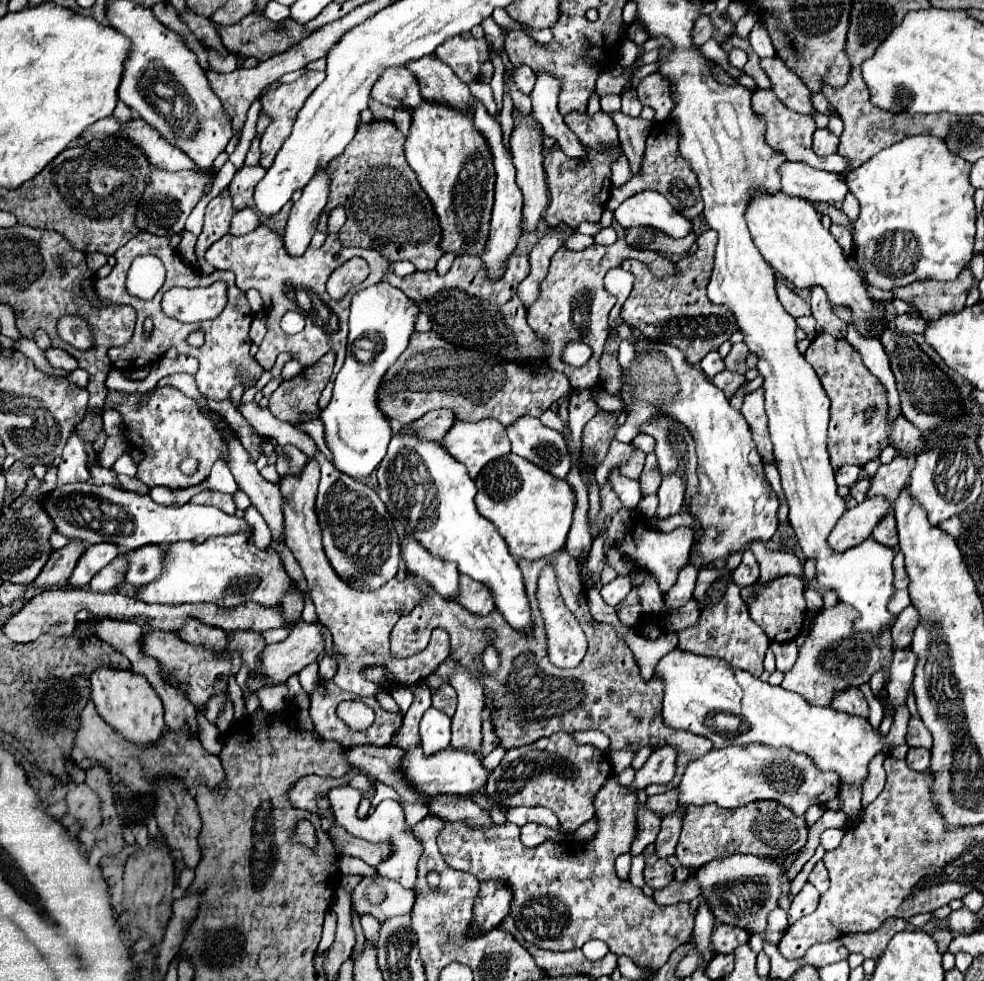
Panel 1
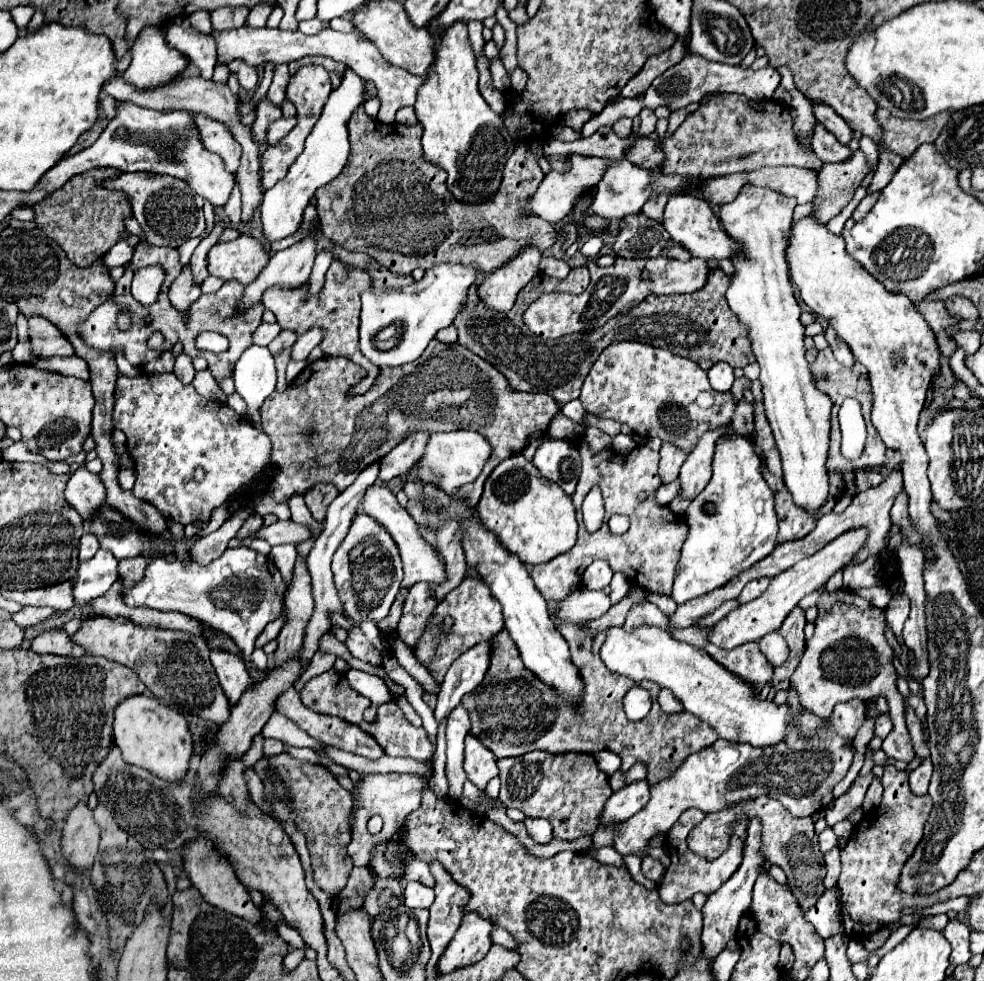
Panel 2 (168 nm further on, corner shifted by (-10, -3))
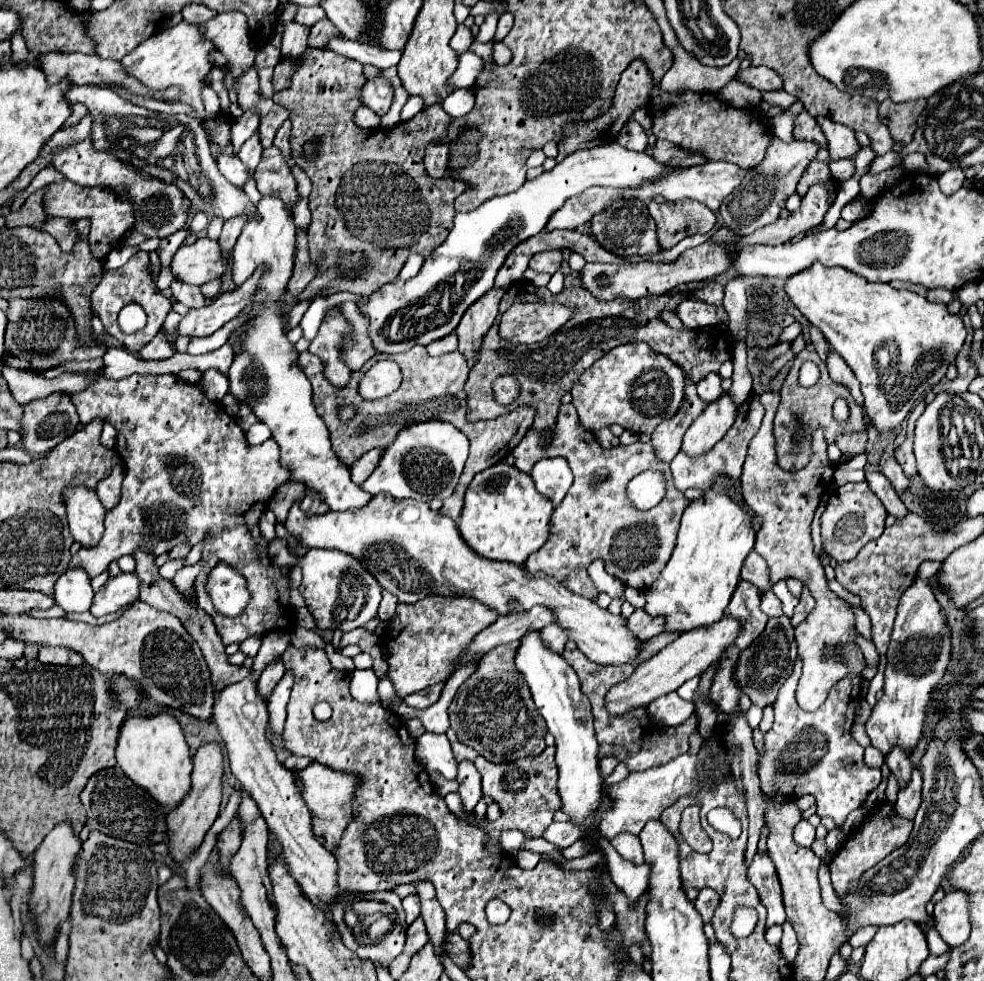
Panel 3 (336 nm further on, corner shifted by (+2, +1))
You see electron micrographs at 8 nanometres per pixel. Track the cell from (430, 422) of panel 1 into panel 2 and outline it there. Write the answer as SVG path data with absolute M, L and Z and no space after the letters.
M414 432L400 446L396 446L390 454L386 454L380 460L378 482L386 484L396 476L406 476L408 468L412 468L422 458L428 436L430 434L426 434L426 432Z

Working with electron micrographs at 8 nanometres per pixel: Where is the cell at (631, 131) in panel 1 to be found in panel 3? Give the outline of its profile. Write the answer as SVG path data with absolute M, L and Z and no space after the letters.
M686 200L686 202L648 202L650 216L656 220L658 240L664 248L672 248L686 236L706 234L714 228L716 216L704 204Z

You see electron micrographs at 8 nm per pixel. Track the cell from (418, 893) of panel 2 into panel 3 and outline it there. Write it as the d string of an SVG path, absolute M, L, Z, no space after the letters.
M410 894L402 898L402 906L406 910L406 922L412 924L412 920L416 920L416 916L420 914L420 898L416 894Z

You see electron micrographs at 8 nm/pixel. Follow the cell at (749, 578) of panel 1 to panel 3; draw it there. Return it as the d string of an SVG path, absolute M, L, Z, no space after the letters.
M740 580L740 584L736 586L736 592L732 594L732 600L728 604L728 614L732 616L740 616L740 620L744 620L746 628L744 632L740 632L740 636L736 638L736 648L744 650L748 648L764 630L768 616L762 614L760 610L760 592L752 582Z

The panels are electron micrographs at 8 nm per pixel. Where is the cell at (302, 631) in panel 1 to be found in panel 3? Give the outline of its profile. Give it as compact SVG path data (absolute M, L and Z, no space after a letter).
M204 742L192 762L194 762L194 770L192 770L192 784L188 794L180 800L180 804L176 808L172 808L172 812L168 812L166 816L166 824L168 824L168 846L170 846L170 854L176 862L182 862L196 846L202 844L206 832L210 830L210 826L214 824L218 810L220 810L220 800L222 800L222 774L224 774L224 766L222 766L222 746L218 742Z

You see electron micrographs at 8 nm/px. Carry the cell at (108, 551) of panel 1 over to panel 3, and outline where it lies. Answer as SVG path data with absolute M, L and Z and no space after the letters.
M82 566L68 568L54 586L54 600L66 612L86 612L92 606L90 576Z

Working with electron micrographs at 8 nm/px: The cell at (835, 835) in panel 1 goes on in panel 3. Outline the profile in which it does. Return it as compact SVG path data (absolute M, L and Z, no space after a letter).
M802 820L802 822L794 828L794 840L796 840L800 846L810 848L810 844L814 842L814 826L810 826L806 820Z

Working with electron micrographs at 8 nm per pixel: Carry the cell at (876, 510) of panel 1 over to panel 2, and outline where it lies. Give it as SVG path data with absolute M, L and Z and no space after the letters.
M864 528L848 530L848 532L844 532L842 536L838 536L836 540L832 540L830 544L826 544L822 550L818 550L814 556L808 556L808 558L800 560L796 566L792 566L792 568L784 570L782 574L774 576L774 578L770 580L768 590L766 590L760 598L756 598L756 600L752 600L752 602L748 602L748 604L742 604L742 606L738 606L738 608L734 608L724 620L720 620L720 622L712 628L712 632L708 634L708 640L710 640L712 644L716 644L718 648L732 650L732 648L736 648L736 646L740 646L740 644L748 644L748 642L752 642L752 640L760 640L762 636L766 636L766 634L778 630L780 624L784 622L784 618L788 616L788 612L790 612L806 594L818 590L822 584L828 582L828 578L830 578L836 570L844 568L844 566L852 560L852 556L858 552L858 548L866 542L864 536L866 536L866 530L864 530Z

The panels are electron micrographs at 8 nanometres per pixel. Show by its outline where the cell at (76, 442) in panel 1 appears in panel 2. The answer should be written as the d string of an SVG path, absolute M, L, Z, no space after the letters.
M82 466L68 480L66 500L82 520L92 520L92 516L106 504L106 488L96 474Z

